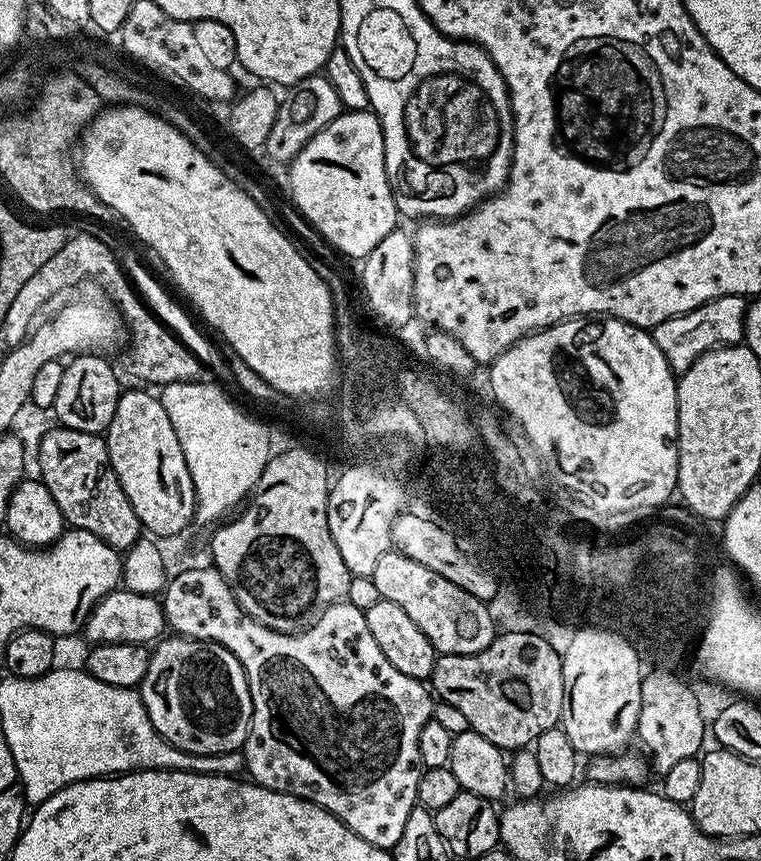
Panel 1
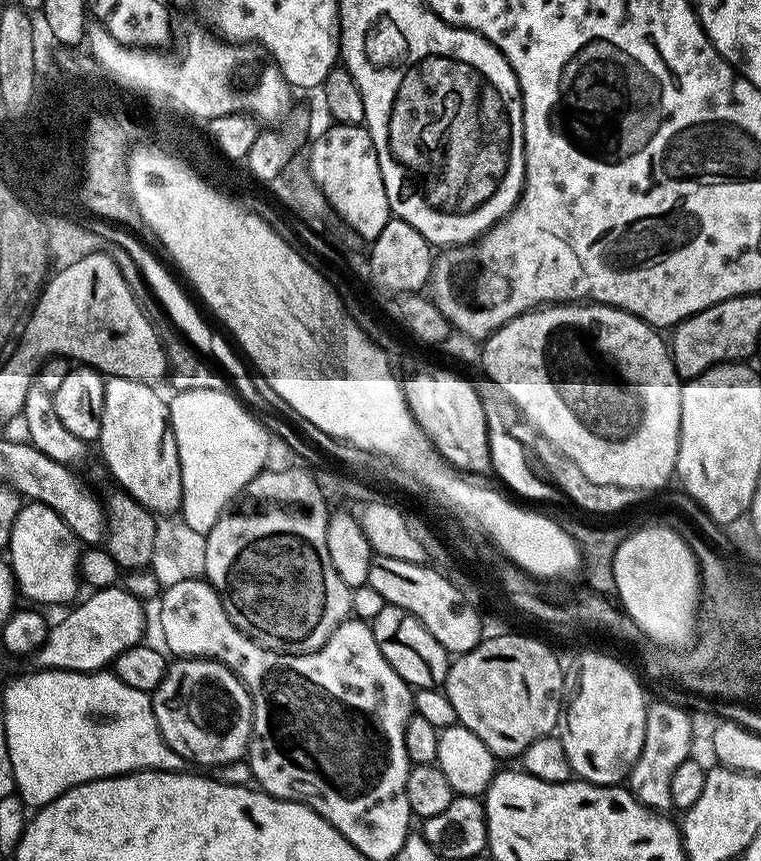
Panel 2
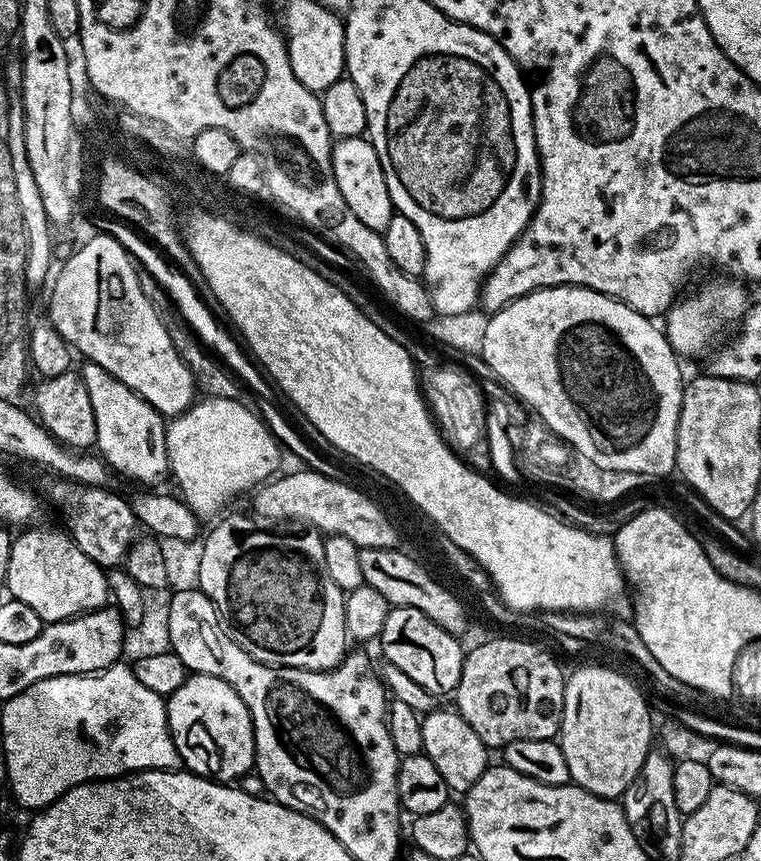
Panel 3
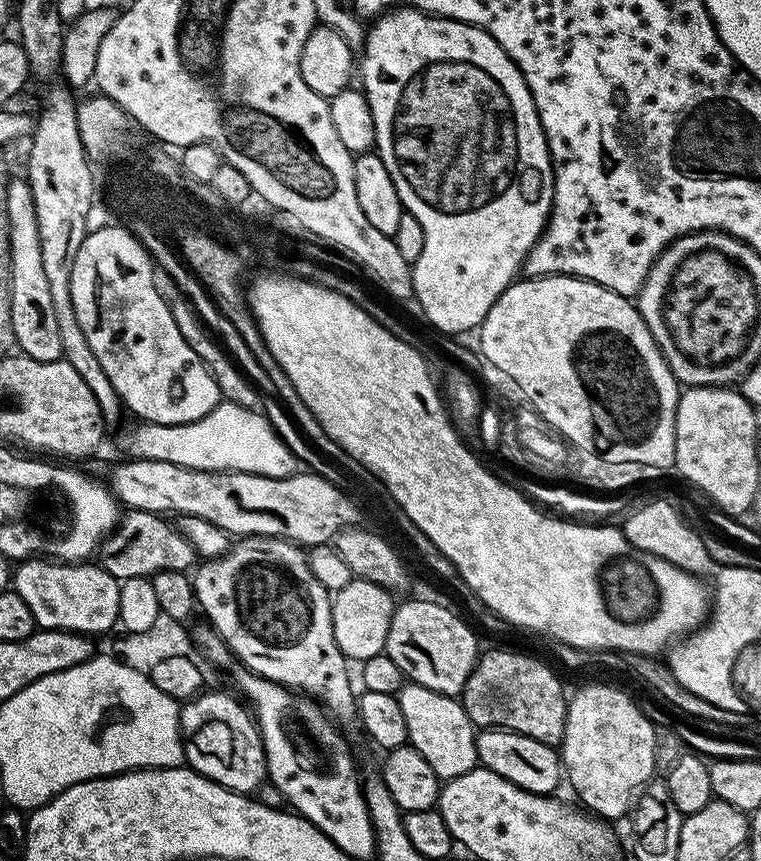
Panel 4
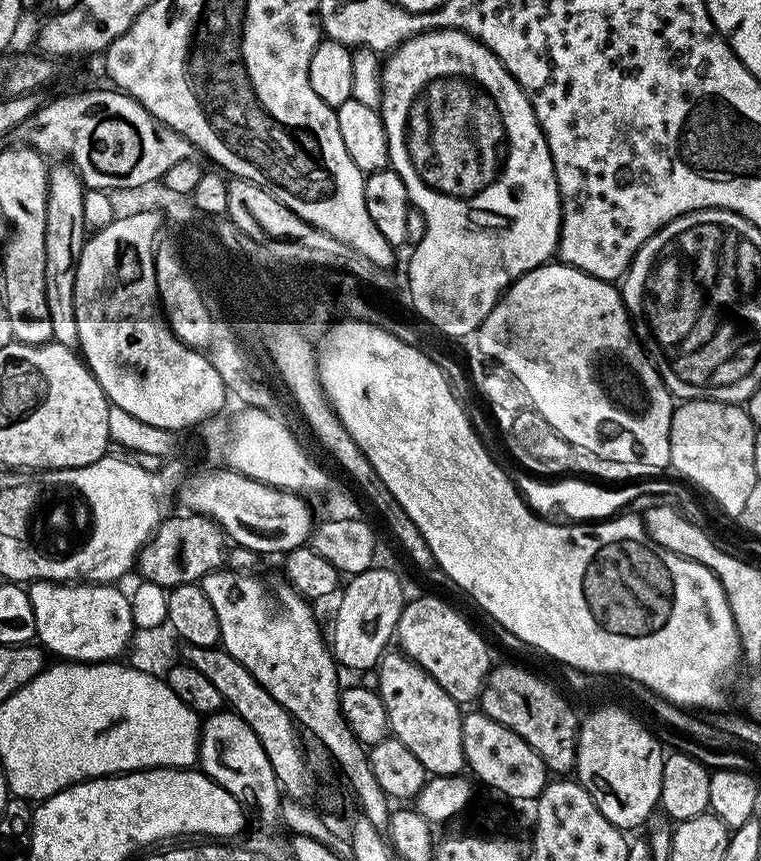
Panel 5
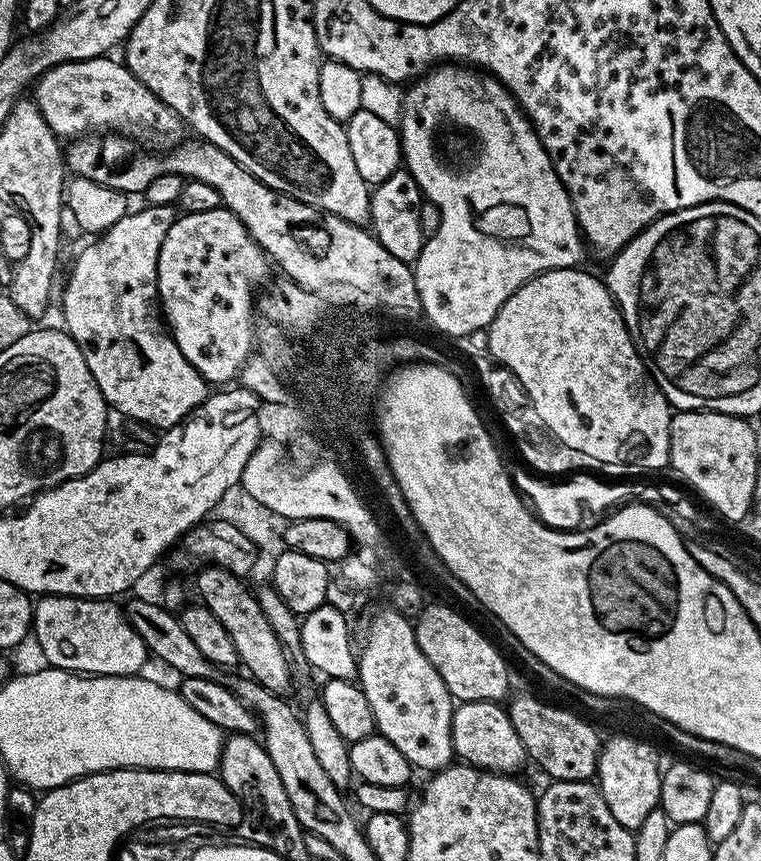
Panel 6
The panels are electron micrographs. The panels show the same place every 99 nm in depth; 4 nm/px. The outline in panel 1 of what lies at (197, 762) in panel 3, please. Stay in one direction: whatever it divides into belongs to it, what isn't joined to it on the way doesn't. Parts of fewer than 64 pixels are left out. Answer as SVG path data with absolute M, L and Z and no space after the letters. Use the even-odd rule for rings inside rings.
M175 634L161 639L151 653L138 691L160 737L196 756L243 749L252 729L252 699L238 658L226 646Z

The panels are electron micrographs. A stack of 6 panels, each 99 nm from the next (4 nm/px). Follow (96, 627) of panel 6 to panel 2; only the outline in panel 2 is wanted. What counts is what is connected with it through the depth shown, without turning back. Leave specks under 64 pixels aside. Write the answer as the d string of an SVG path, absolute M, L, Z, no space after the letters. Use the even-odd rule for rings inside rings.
M35 502L21 503L18 518L14 518L14 530L10 530L6 559L12 569L12 577L16 579L19 595L23 599L25 596L28 599L25 601L33 605L68 606L81 595L82 545L70 530L70 526L66 526L66 522L62 522L62 518L50 506Z

